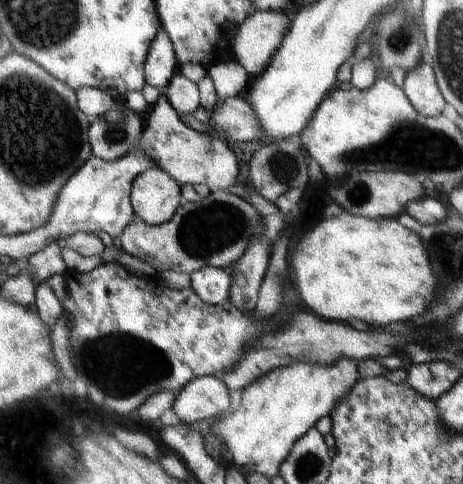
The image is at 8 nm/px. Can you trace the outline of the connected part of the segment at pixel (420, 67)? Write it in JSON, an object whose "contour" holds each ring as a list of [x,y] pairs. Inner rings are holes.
{"contour":[[[419,61],[415,68],[406,72],[402,89],[419,114],[427,118],[443,114],[447,102],[439,90],[433,69],[425,61]]]}

